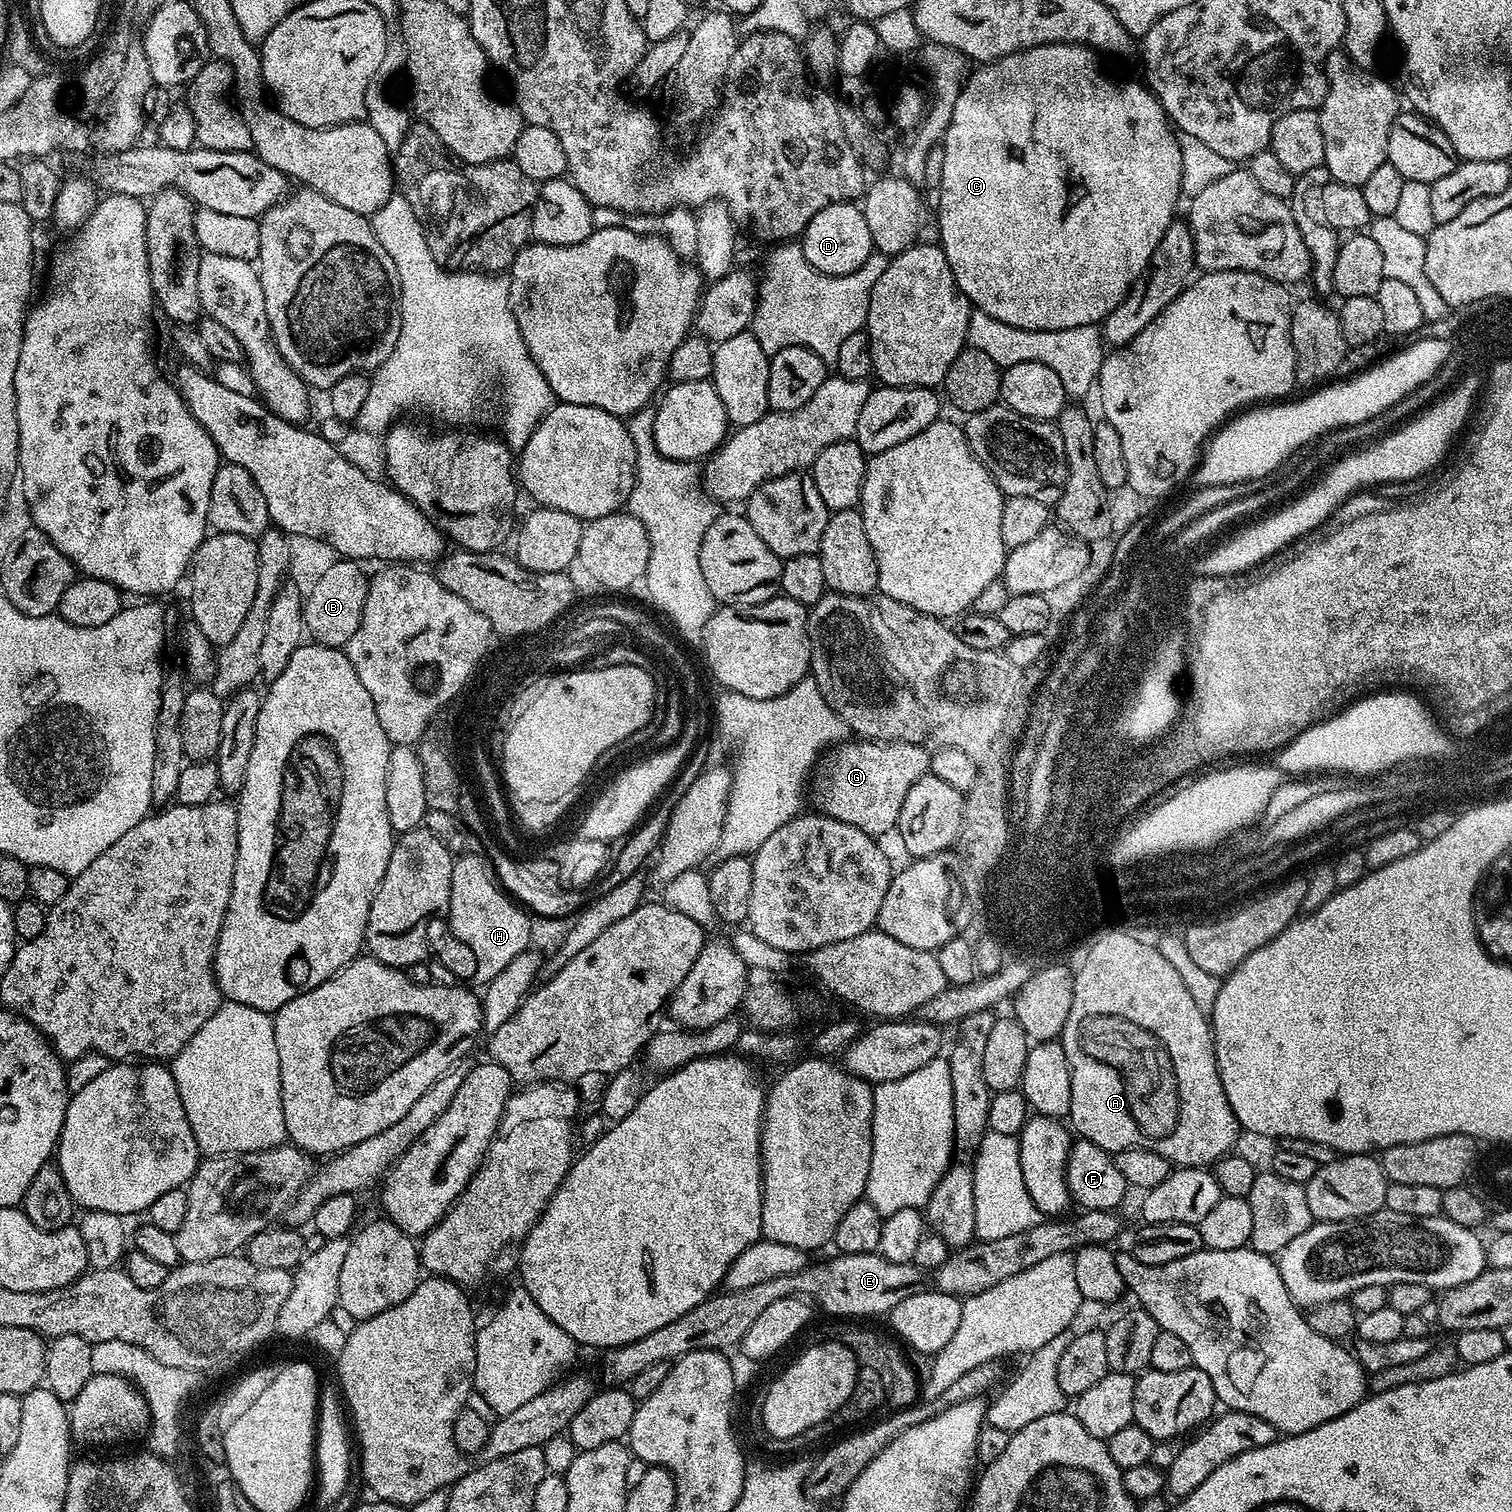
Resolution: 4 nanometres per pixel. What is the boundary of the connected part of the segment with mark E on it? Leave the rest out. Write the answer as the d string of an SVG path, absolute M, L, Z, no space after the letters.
M879 1252L866 1254L836 1254L833 1260L821 1264L809 1263L798 1274L786 1274L786 1278L773 1278L733 1292L717 1291L703 1300L694 1310L686 1310L682 1318L674 1318L667 1326L661 1326L629 1344L609 1348L600 1360L600 1376L608 1386L631 1385L634 1374L654 1366L654 1362L675 1362L694 1350L724 1352L735 1349L742 1342L746 1330L755 1322L766 1306L778 1302L778 1298L801 1295L817 1309L832 1316L880 1316L891 1313L902 1298L910 1292L921 1291L925 1273L915 1264L890 1262Z

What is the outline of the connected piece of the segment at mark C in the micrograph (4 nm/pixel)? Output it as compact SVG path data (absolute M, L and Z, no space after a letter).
M1039 44L1033 48L1024 48L1021 52L1015 52L1009 56L1003 56L997 60L992 60L988 64L979 65L975 70L969 71L968 78L964 84L959 85L960 93L958 100L954 104L954 114L950 120L949 129L942 141L944 157L942 158L942 182L938 189L940 195L940 237L938 243L940 249L946 254L946 262L950 262L950 270L962 290L962 294L968 299L973 309L980 309L990 314L991 318L996 318L999 322L1004 322L1007 326L1020 327L1022 330L1068 330L1071 327L1099 325L1105 318L1113 312L1122 302L1122 298L1132 289L1133 284L1143 277L1148 270L1148 263L1158 246L1162 242L1162 234L1177 219L1176 203L1182 200L1182 150L1179 149L1179 138L1174 131L1174 125L1164 112L1164 107L1158 102L1158 98L1151 88L1140 84L1136 80L1115 80L1110 73L1104 69L1101 53L1095 48L1090 48L1086 44Z

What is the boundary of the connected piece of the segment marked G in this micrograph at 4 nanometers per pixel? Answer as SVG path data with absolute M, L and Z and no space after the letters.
M852 738L847 742L836 744L823 757L822 762L818 768L818 775L815 777L815 780L817 779L816 804L820 807L817 809L825 816L834 818L838 822L846 822L850 826L858 826L858 830L877 838L884 838L888 831L891 833L895 829L898 818L902 814L902 802L906 802L906 794L910 786L914 786L918 778L929 775L930 772L929 749L897 740L881 742Z

